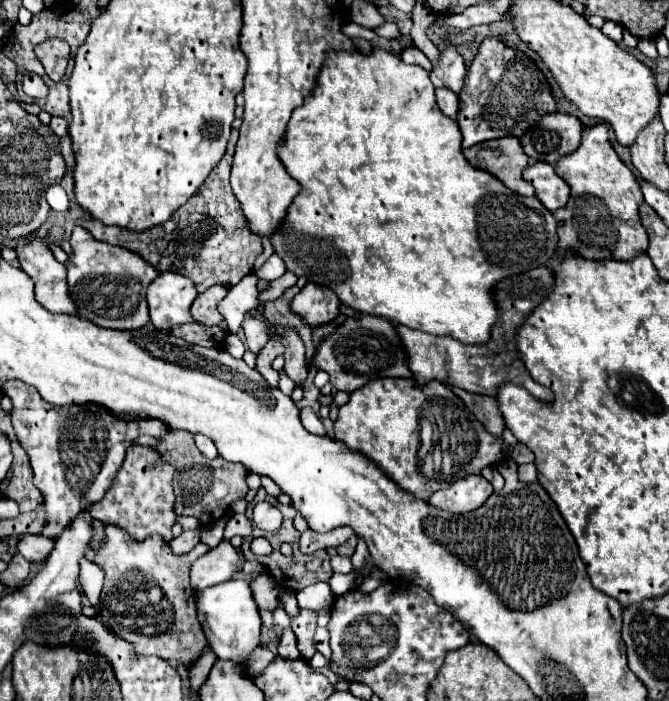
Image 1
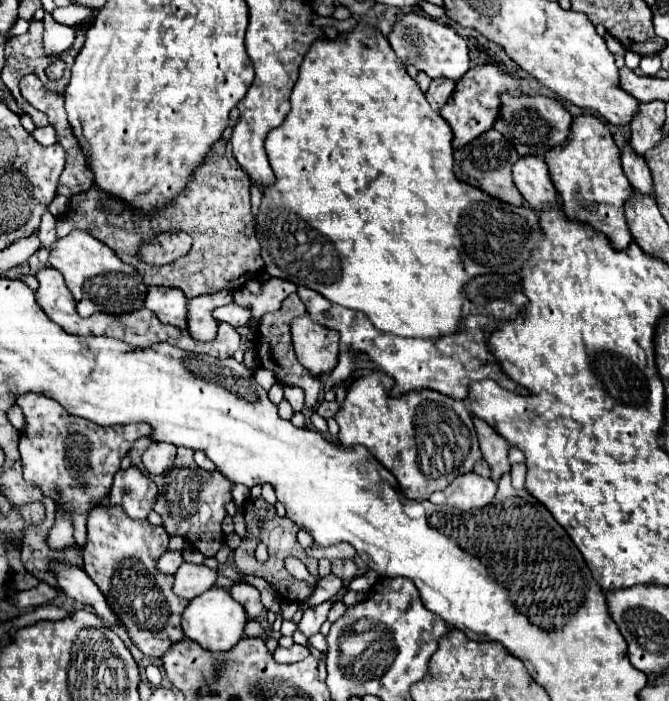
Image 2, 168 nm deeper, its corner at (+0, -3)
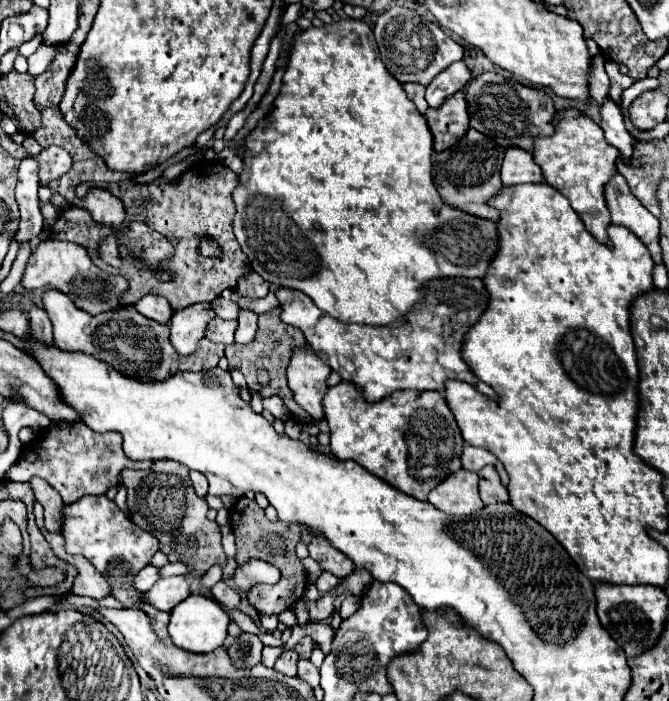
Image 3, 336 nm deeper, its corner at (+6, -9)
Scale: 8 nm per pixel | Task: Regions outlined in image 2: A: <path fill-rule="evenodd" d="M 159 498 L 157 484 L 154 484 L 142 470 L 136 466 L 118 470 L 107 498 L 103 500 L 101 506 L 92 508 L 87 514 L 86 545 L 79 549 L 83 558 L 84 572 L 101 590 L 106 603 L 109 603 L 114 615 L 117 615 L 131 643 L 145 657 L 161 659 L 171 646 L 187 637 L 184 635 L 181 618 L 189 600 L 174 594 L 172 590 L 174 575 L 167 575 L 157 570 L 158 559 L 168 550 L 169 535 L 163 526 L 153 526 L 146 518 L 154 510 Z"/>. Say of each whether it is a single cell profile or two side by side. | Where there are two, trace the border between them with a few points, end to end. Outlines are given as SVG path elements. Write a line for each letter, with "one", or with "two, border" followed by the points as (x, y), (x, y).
A: two, border (101, 504), (104, 506), (119, 506), (130, 517), (145, 520)

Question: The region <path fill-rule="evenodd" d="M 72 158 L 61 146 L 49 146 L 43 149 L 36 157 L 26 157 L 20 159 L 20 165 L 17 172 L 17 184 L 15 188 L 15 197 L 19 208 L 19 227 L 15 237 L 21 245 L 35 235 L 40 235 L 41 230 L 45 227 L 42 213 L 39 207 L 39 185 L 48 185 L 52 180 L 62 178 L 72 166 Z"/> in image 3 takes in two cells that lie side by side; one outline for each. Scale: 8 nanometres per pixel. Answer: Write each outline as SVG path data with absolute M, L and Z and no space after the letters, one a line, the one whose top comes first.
M61 146L43 149L34 160L39 164L40 185L48 185L52 180L62 178L72 166L72 158Z
M34 157L20 159L17 172L15 197L19 208L19 227L15 237L21 245L35 235L40 235L45 227L39 207L38 189L40 185L39 164Z

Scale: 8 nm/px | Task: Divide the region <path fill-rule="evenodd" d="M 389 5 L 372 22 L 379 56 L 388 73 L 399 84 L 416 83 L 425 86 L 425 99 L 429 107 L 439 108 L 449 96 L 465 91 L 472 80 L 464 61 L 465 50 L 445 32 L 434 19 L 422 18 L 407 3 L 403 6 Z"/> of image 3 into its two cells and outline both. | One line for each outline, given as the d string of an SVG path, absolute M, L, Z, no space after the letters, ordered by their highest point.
M407 3L403 6L395 4L389 5L389 8L374 18L376 24L372 22L379 56L388 73L399 84L416 83L427 87L432 79L440 75L450 64L464 60L465 50L452 40L434 19L422 18Z
M460 60L450 64L440 75L432 79L425 87L425 99L429 107L439 108L449 96L465 91L465 87L472 80L470 70L465 61Z

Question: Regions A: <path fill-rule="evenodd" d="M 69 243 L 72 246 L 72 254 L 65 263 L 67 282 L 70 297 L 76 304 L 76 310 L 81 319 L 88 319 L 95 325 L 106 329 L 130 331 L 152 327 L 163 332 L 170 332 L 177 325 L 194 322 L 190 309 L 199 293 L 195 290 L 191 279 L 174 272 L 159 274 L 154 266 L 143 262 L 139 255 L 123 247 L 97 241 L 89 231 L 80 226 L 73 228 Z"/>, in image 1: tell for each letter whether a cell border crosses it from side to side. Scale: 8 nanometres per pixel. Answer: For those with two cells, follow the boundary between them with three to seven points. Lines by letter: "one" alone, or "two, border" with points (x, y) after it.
A: two, border (158, 273), (147, 285), (145, 291), (150, 326)

